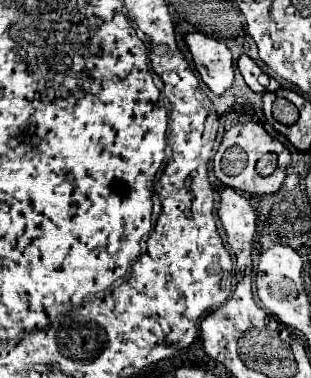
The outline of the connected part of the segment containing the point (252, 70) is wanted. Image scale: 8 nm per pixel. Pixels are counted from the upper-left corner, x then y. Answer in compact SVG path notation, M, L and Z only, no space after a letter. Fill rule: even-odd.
M242 55L242 57L238 59L238 69L240 69L240 73L242 73L246 85L248 85L254 93L258 93L258 95L264 95L264 93L268 93L268 91L278 91L278 89L280 89L280 85L278 85L276 79L268 79L268 85L262 85L262 83L260 83L262 69L260 69L250 57L246 57L246 55Z

